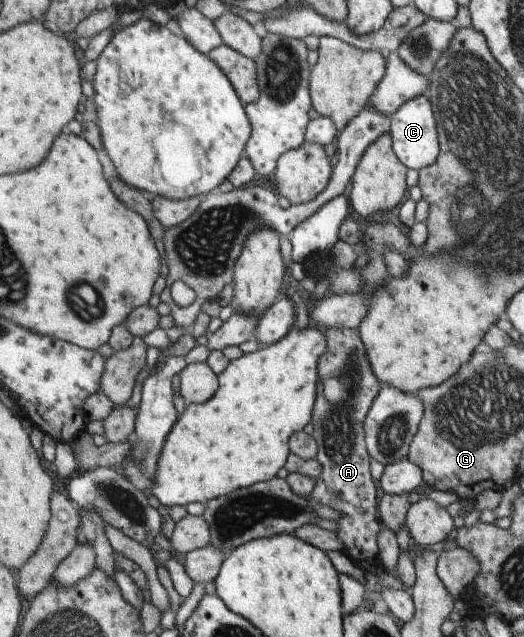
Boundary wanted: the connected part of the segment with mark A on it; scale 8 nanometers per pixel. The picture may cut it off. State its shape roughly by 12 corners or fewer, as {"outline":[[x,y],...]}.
{"outline":[[327,328],[310,497],[366,571],[382,567],[363,427],[382,383],[359,330]]}

